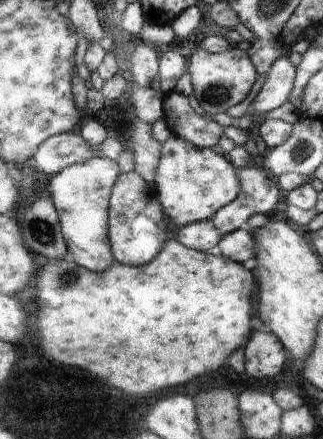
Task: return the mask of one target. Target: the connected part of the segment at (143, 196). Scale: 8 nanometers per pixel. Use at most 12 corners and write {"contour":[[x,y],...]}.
{"contour":[[123,173],[111,201],[117,262],[161,256],[166,221],[155,189]]}

